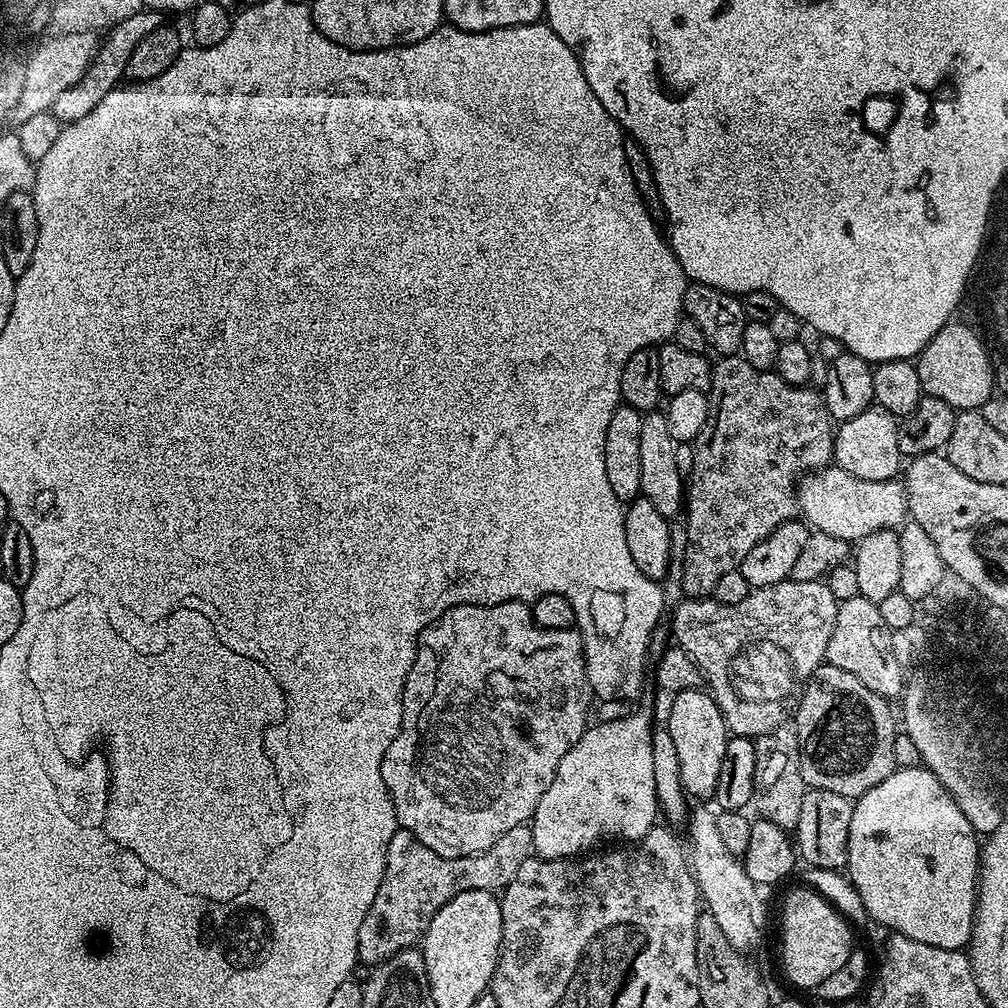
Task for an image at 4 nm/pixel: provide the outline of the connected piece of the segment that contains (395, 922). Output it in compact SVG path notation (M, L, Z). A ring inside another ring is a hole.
M519 824L514 826L514 830L506 830L506 834L502 834L502 838L494 842L494 846L490 846L484 852L462 858L442 858L442 854L434 854L434 850L430 850L430 846L422 843L413 832L397 830L394 838L390 838L382 886L378 886L378 894L366 918L362 918L362 927L358 929L359 959L363 963L365 960L368 966L375 966L389 960L395 952L417 947L423 941L424 932L430 926L430 922L434 922L434 914L438 914L438 910L442 910L442 906L446 906L450 898L466 890L502 890L512 881L514 874L518 874L522 862L526 862L531 855L532 830L528 824Z

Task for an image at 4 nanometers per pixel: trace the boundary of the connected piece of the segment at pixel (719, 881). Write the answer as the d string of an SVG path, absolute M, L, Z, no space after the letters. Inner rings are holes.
M706 806L695 807L688 819L690 867L696 878L705 907L716 918L726 937L739 951L750 954L758 949L766 936L768 908L761 885L750 878L737 856L730 854L719 835L715 811ZM698 808L698 809L696 809Z

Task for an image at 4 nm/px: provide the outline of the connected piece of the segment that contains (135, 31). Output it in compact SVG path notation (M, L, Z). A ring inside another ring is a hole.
M141 10L133 17L107 29L108 37L99 41L86 72L78 78L78 82L74 82L74 86L70 86L70 90L62 90L62 94L58 94L58 102L50 110L61 125L73 124L78 122L78 118L86 118L86 114L90 114L90 110L94 110L94 106L98 106L98 102L102 102L102 98L106 98L106 94L110 94L110 90L125 79L124 67L126 62L130 62L134 46L138 46L138 42L142 42L142 38L146 38L150 30L162 27L164 19L166 16L163 11Z

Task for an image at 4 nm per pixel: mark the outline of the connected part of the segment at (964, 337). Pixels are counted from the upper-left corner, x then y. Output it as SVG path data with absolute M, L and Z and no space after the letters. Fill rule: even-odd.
M947 328L930 340L914 360L918 370L918 382L922 382L924 395L942 398L951 408L957 410L978 410L994 395L988 377L988 360L976 344L976 336L968 328Z

